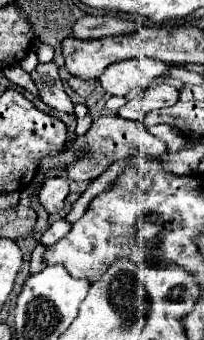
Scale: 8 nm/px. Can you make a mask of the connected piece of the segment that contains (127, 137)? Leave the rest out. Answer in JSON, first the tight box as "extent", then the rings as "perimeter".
{"extent":[37,115,167,181],"perimeter":[[[103,115],[93,121],[91,129],[85,135],[73,135],[67,149],[59,151],[57,155],[43,157],[39,161],[37,175],[45,175],[51,169],[65,167],[65,173],[71,181],[91,181],[99,177],[109,165],[113,165],[119,159],[127,159],[129,155],[163,155],[167,153],[167,145],[153,137],[143,123],[123,119],[119,115]]]}

